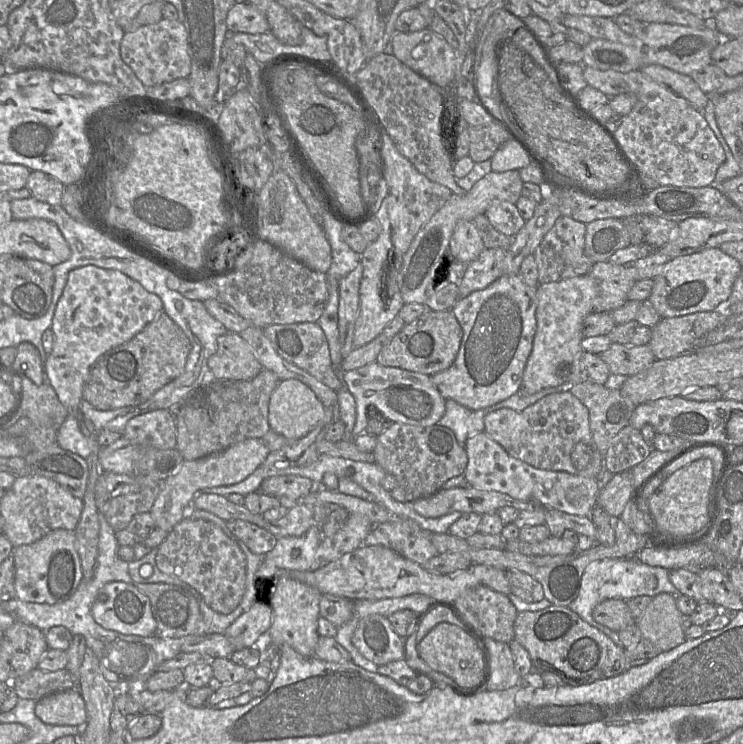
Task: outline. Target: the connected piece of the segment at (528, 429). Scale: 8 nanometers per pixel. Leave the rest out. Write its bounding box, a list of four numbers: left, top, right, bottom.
[484,388,604,479]

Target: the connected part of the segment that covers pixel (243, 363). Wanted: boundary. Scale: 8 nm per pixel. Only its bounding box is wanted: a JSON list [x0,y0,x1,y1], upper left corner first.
[208,332,262,380]

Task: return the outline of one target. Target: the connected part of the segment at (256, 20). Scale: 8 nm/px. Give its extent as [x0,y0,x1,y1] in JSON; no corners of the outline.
[226,2,269,34]

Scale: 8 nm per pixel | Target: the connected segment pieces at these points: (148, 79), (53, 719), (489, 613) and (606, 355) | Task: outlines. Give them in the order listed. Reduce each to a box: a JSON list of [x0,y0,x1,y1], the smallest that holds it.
[[120,18,191,87],[35,688,87,726],[454,584,518,644],[599,343,655,376]]

